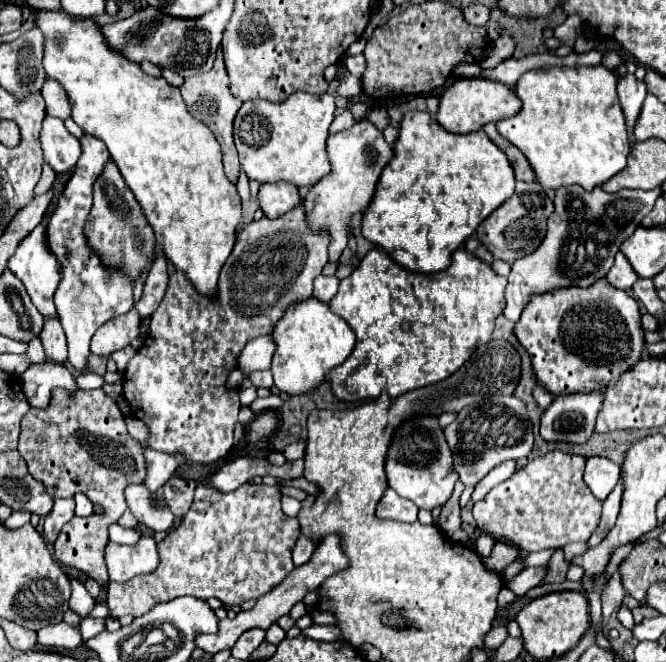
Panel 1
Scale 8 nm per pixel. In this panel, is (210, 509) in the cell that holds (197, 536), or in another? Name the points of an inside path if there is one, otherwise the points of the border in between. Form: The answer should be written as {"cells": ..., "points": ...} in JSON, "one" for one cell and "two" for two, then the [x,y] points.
{"cells":"one","points":[[206,522]]}

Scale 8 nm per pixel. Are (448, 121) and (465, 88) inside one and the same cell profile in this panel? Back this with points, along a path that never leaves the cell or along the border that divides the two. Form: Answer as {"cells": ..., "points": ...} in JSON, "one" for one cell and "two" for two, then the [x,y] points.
{"cells":"one","points":[[461,105]]}

